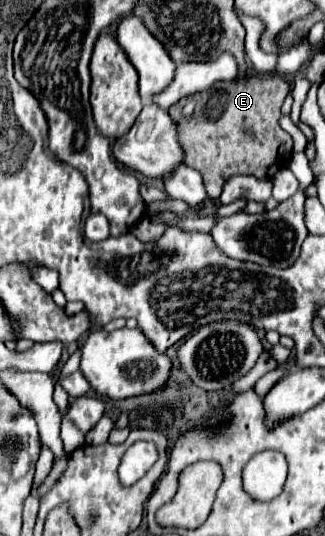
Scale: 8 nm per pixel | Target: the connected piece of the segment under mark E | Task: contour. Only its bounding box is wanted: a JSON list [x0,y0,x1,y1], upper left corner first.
[170,73,292,201]

